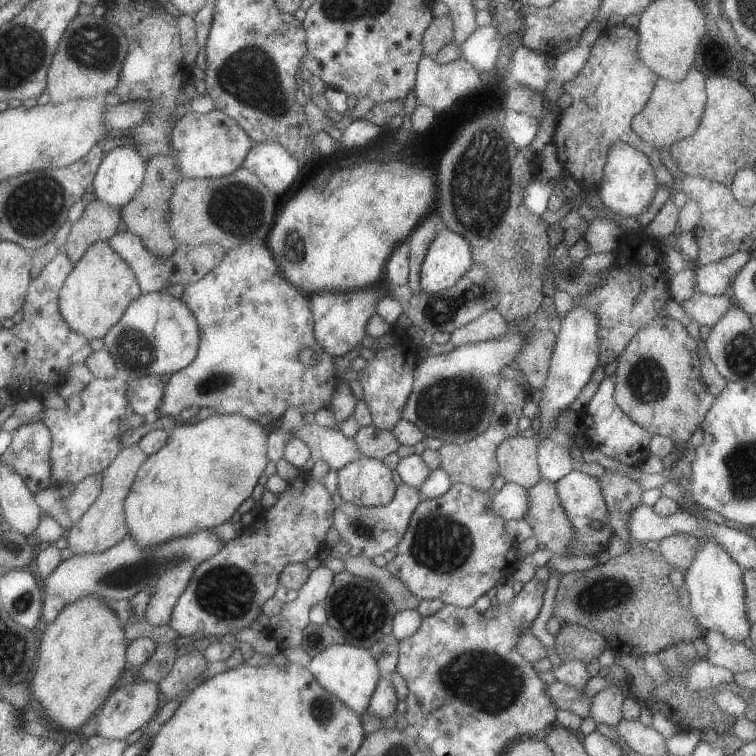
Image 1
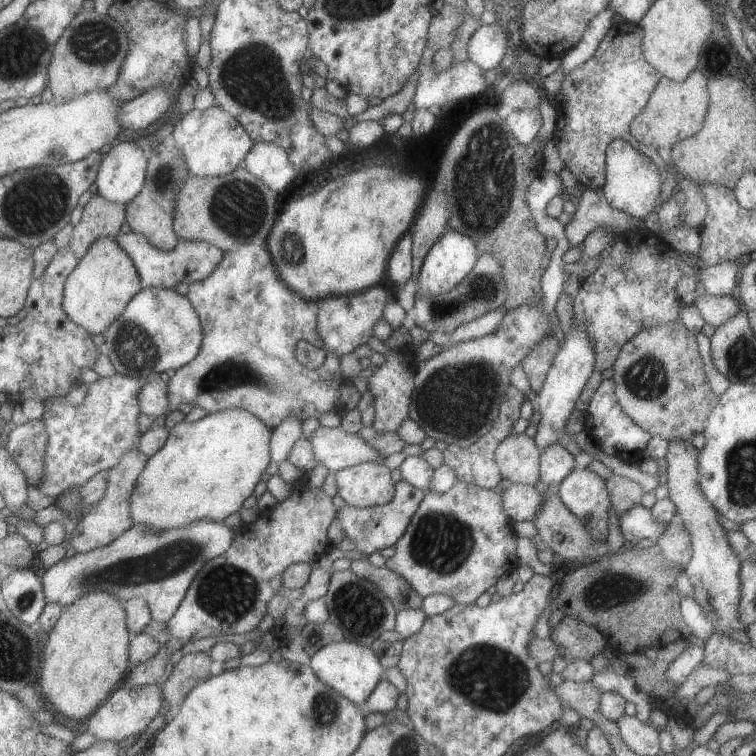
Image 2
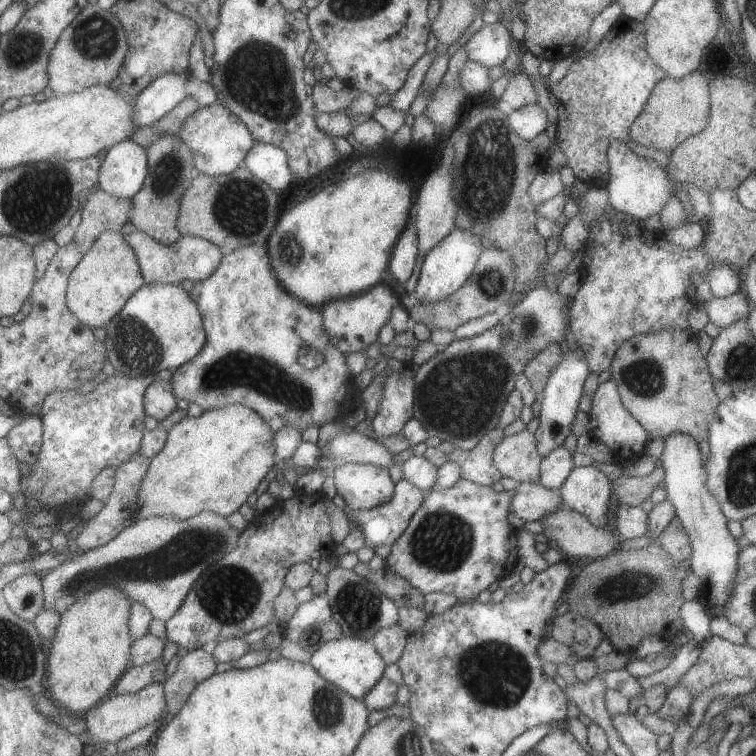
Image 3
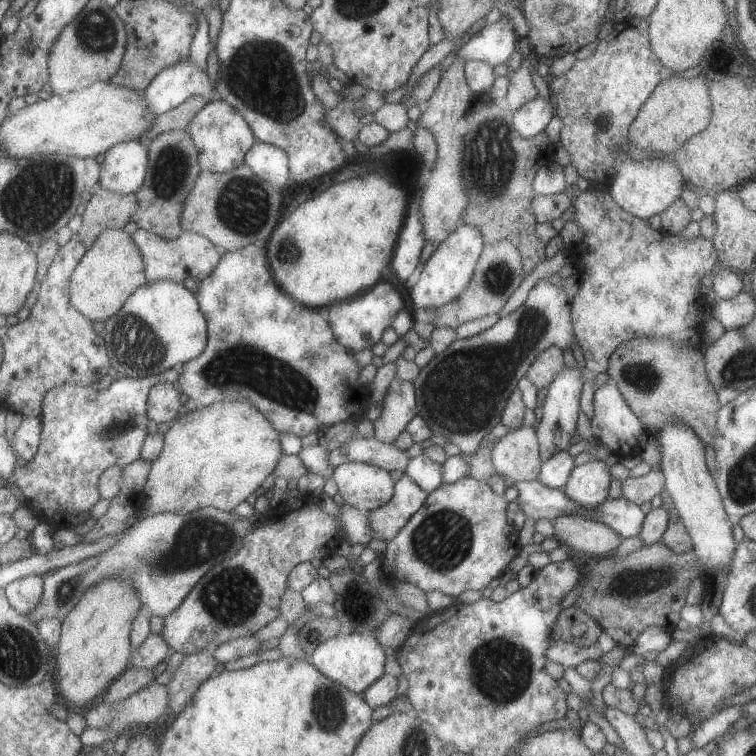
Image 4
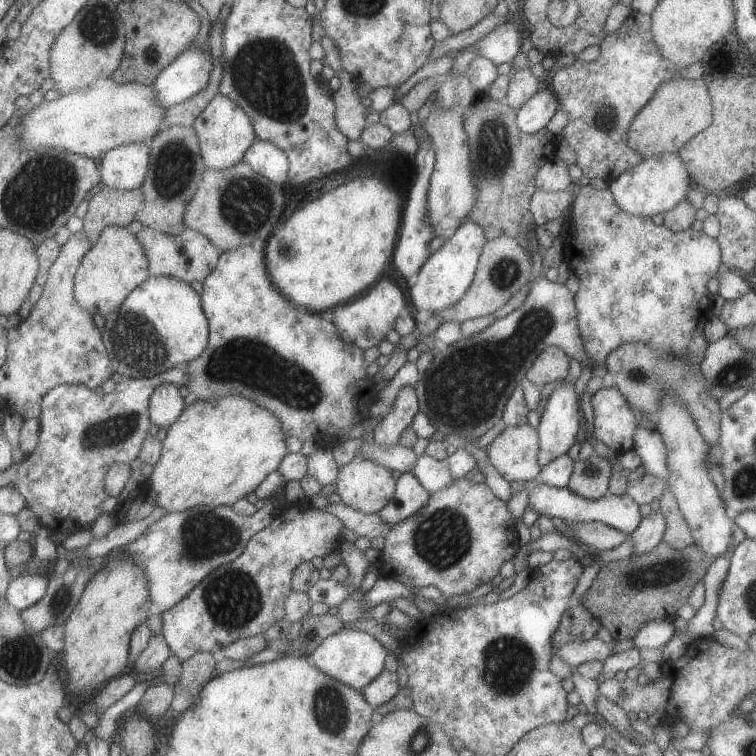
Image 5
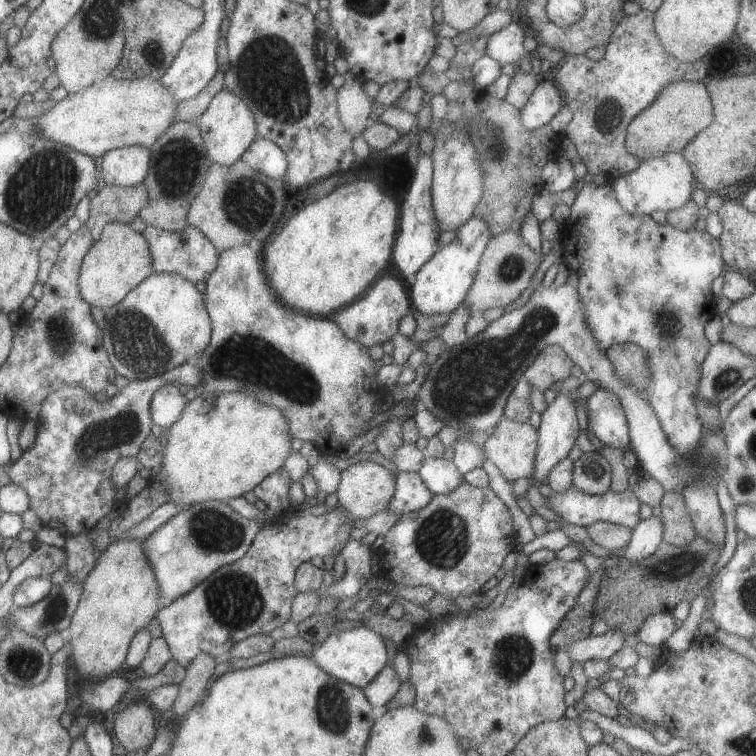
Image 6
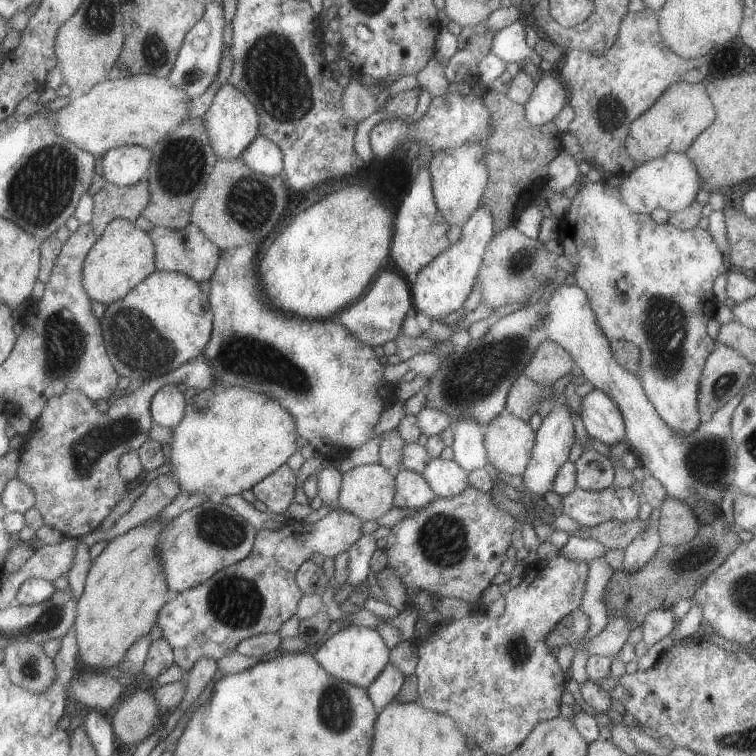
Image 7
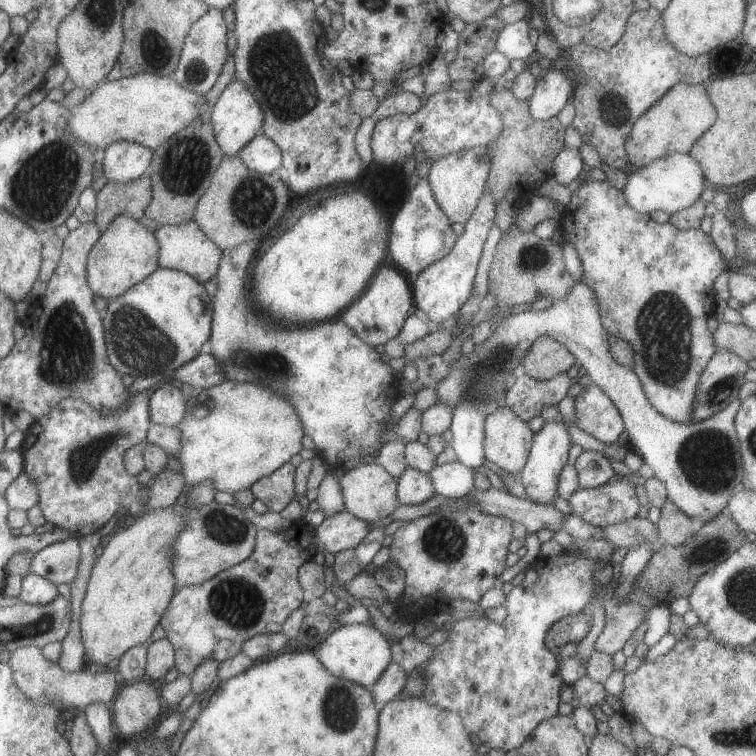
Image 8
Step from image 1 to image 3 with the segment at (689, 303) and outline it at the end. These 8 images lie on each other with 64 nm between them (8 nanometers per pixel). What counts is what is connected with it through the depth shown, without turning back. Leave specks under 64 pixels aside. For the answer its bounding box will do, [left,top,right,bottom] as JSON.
[699,293,752,328]

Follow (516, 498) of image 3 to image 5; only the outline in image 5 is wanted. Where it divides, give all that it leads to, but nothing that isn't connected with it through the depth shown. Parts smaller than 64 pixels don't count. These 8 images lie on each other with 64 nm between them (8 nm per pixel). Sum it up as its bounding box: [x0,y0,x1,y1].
[523,481,641,535]

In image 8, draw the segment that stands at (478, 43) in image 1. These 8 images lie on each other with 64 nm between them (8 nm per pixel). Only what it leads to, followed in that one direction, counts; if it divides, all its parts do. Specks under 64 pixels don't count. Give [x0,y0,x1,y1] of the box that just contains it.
[492,19,536,60]

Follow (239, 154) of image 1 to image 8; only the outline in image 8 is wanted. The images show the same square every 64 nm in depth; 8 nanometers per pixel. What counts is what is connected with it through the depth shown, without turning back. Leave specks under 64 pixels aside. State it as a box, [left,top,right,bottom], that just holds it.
[209,80,263,156]

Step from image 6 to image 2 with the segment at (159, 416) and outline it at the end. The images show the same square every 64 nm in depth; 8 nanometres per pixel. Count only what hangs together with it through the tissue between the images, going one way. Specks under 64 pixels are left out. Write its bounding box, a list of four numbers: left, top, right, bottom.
[137,374,169,419]

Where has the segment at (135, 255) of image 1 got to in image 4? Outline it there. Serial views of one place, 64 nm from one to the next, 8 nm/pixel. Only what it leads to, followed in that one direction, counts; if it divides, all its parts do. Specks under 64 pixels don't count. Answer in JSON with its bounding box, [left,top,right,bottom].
[130,228,221,283]

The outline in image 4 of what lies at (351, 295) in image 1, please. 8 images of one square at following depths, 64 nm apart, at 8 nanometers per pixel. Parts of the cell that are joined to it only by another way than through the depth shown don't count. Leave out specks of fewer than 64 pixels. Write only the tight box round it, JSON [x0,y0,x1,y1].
[327,279,403,353]

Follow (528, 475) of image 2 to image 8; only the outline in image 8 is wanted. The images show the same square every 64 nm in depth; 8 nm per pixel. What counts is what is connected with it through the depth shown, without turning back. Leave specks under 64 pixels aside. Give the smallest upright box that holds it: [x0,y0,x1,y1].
[483,406,533,475]

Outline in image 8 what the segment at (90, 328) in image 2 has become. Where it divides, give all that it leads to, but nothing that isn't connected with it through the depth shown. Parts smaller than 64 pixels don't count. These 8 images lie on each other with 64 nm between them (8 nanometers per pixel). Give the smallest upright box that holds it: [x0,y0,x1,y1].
[85,213,159,301]

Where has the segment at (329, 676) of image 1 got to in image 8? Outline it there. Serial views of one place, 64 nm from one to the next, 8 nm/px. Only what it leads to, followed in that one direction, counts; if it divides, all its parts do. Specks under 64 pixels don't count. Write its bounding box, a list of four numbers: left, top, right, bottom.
[313,622,391,688]

